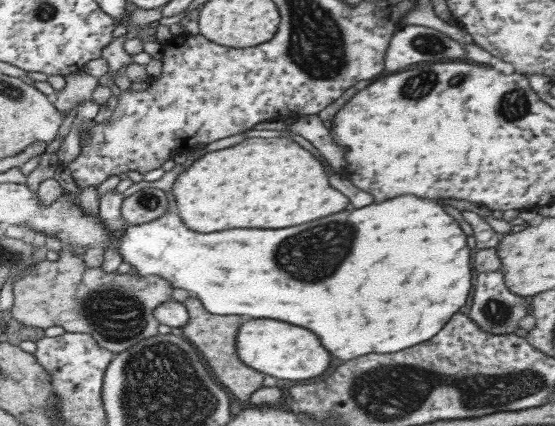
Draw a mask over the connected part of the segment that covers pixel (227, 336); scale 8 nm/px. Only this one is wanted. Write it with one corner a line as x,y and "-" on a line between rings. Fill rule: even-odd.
187,297
182,305
188,314
187,322
180,328
183,336
201,351
201,356
205,358
207,366
214,371
214,377
229,390
229,394
239,402
247,402
250,394
262,387
264,374
257,374
256,370
249,369
235,354
235,337
238,326
241,324
241,317
209,314
209,311
203,310
201,302
193,297

